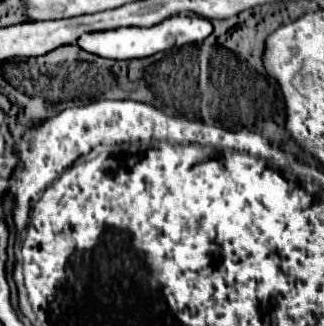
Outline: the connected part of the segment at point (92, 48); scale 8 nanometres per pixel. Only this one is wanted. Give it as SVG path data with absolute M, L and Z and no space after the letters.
M171 16L155 26L149 28L117 28L117 30L105 30L105 32L89 32L85 36L77 38L77 46L85 52L103 56L103 58L117 58L117 60L131 60L131 58L147 58L157 52L171 50L173 46L185 46L193 42L203 42L213 32L213 26L207 18L201 16Z

